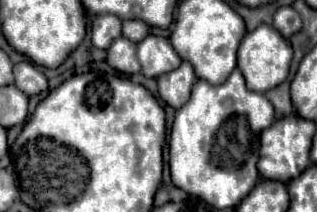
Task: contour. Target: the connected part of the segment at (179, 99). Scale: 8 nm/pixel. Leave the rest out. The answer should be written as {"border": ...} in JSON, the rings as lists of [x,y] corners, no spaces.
{"border":[[[182,62],[176,70],[166,72],[158,78],[160,98],[178,110],[180,106],[184,106],[188,102],[194,80],[196,80],[196,74],[194,74],[194,68],[190,66],[190,62]]]}

